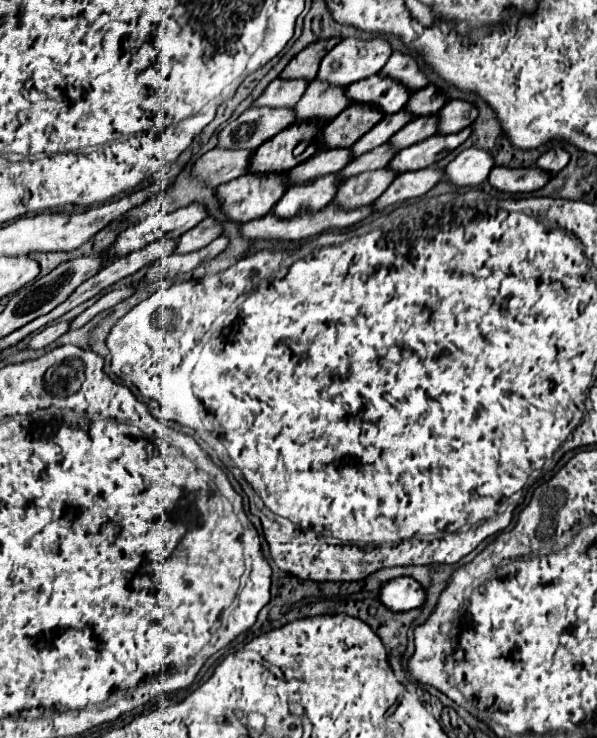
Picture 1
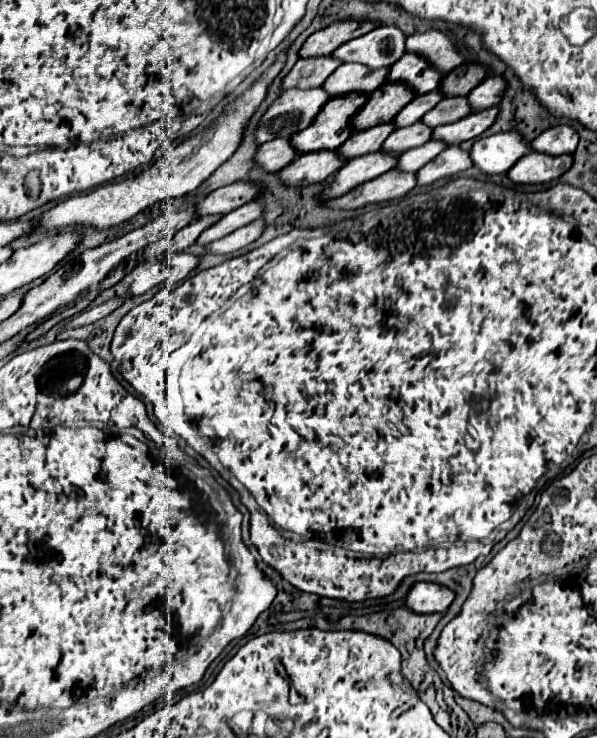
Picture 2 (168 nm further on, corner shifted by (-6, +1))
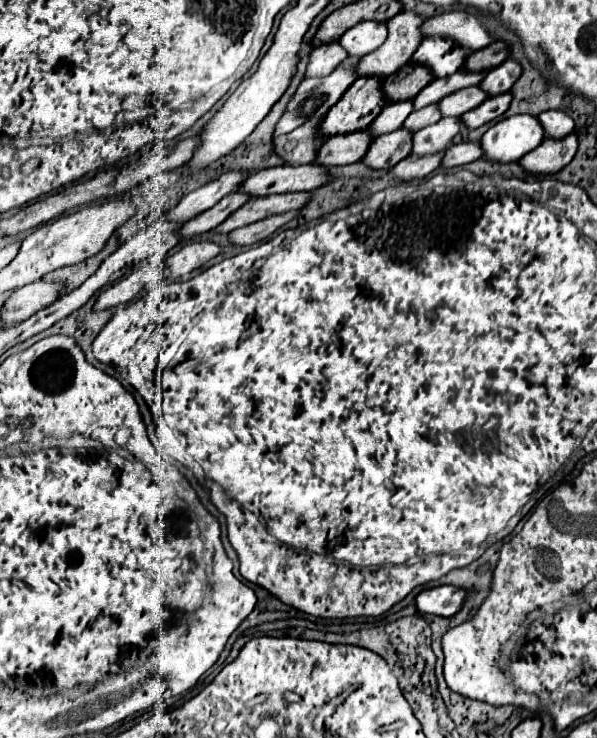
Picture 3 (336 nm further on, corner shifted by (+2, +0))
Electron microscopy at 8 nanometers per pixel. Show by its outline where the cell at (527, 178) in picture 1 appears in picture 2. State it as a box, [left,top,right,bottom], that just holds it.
[508,151,572,185]

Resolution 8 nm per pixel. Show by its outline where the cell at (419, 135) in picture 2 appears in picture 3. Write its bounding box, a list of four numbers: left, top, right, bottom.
[402,104,442,132]

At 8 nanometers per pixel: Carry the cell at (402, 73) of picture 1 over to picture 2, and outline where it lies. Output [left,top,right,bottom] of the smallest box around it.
[406,31,464,73]

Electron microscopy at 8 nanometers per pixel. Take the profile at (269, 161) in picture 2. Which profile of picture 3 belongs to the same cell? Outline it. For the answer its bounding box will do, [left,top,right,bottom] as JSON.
[274,120,320,164]

